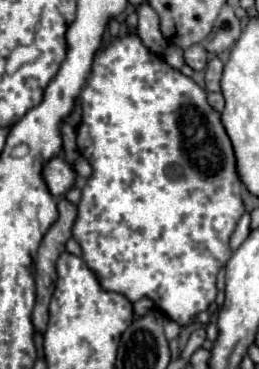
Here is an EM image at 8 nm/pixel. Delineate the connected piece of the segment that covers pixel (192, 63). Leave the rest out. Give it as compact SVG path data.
M193 45L193 47L185 49L185 63L193 71L203 71L207 65L207 51L201 45Z

